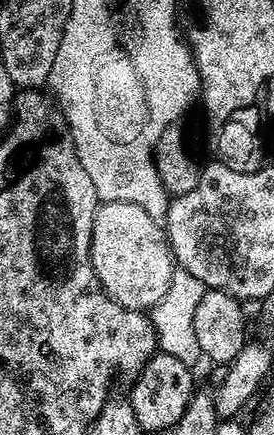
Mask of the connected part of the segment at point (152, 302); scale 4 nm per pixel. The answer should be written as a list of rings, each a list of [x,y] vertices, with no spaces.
[[[101,203],[93,218],[89,260],[101,287],[119,305],[132,311],[148,312],[163,301],[175,270],[162,224],[139,205]]]

